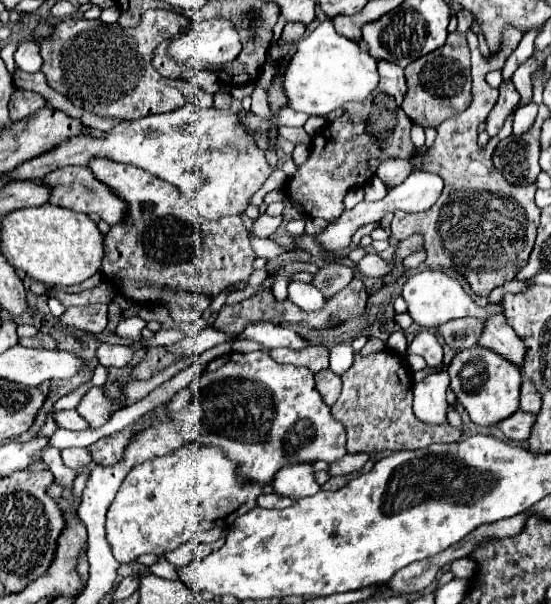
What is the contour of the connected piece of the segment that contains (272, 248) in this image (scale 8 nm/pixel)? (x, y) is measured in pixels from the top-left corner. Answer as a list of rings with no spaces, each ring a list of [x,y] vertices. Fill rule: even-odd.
[[[245,213],[241,215],[241,218],[246,226],[252,248],[257,257],[270,260],[282,253],[287,252],[270,239],[261,239],[255,236],[251,228],[253,226],[253,221]]]

